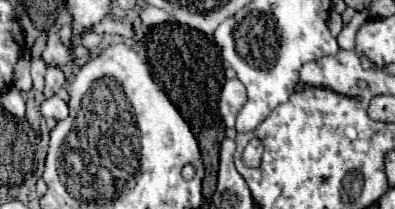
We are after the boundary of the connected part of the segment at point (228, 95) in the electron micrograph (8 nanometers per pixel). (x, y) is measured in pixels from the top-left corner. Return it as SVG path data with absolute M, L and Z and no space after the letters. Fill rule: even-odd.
M238 78L226 80L222 94L220 94L220 114L222 120L228 128L234 128L234 120L236 114L240 112L240 108L246 104L246 88Z

